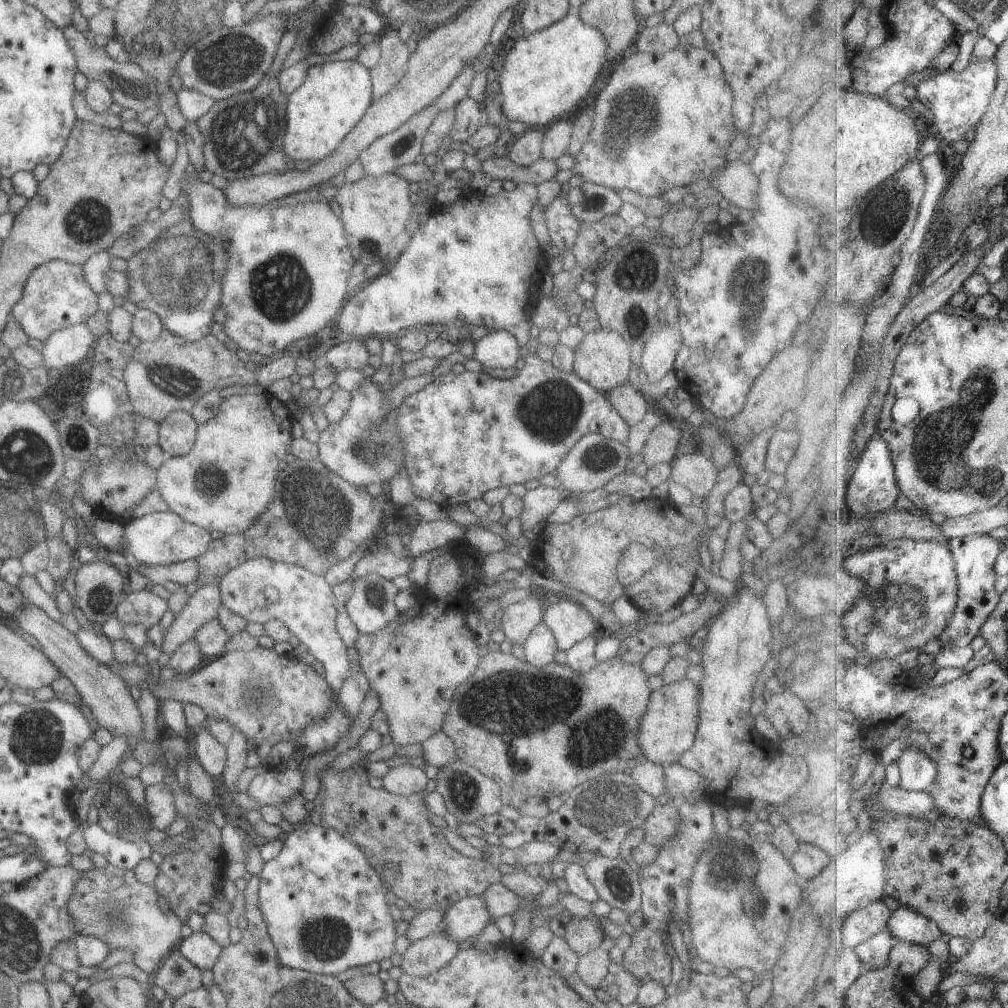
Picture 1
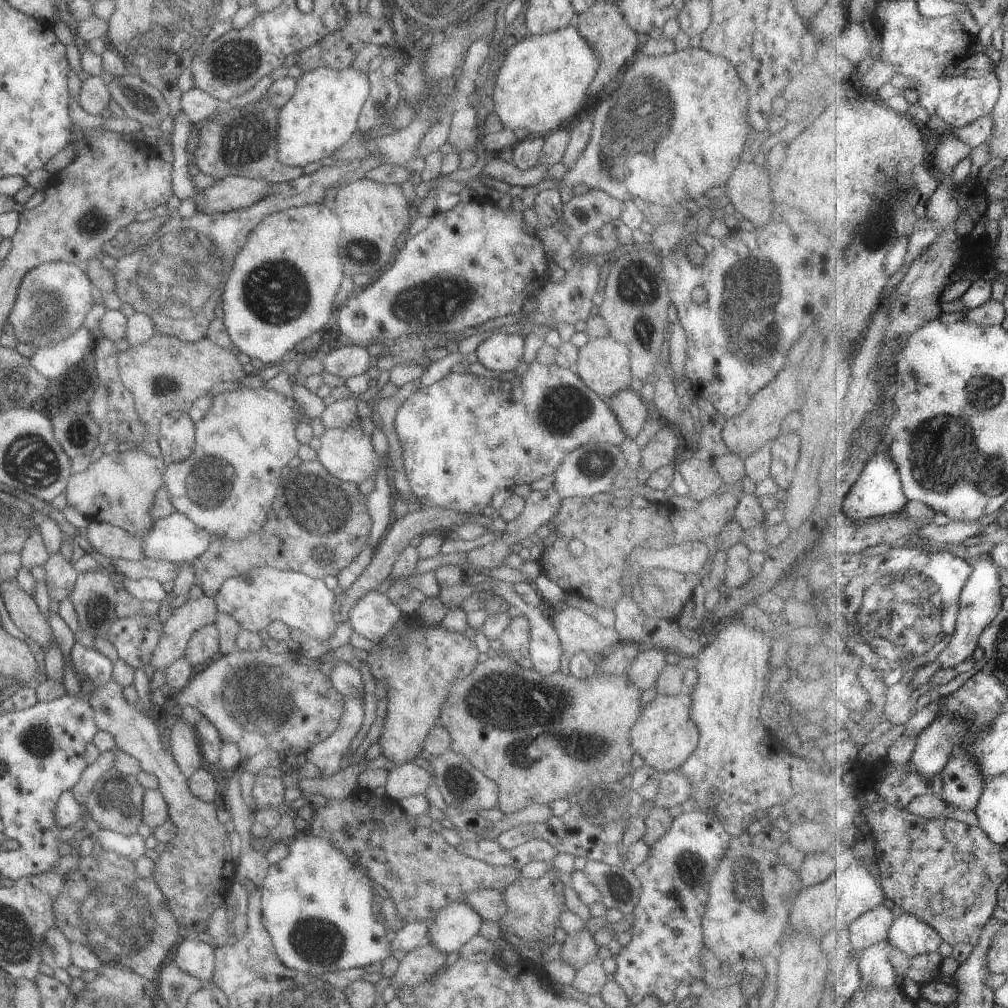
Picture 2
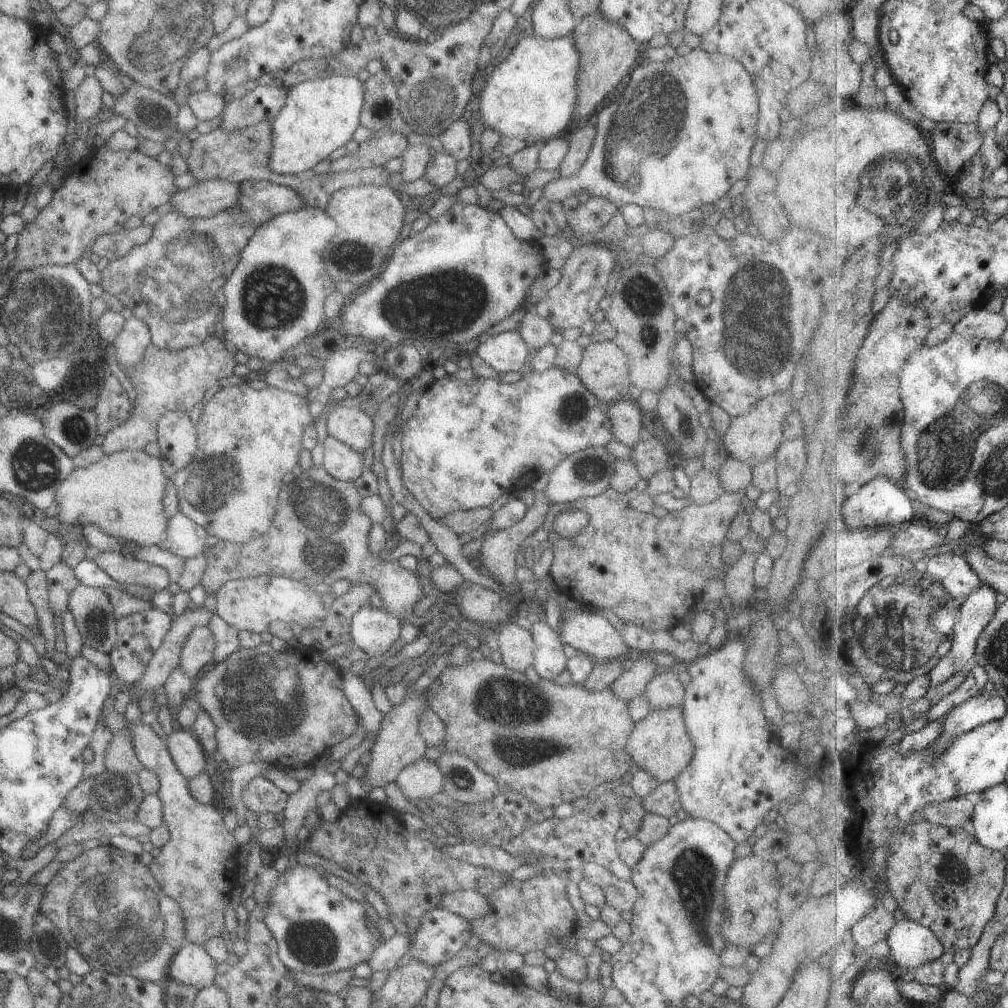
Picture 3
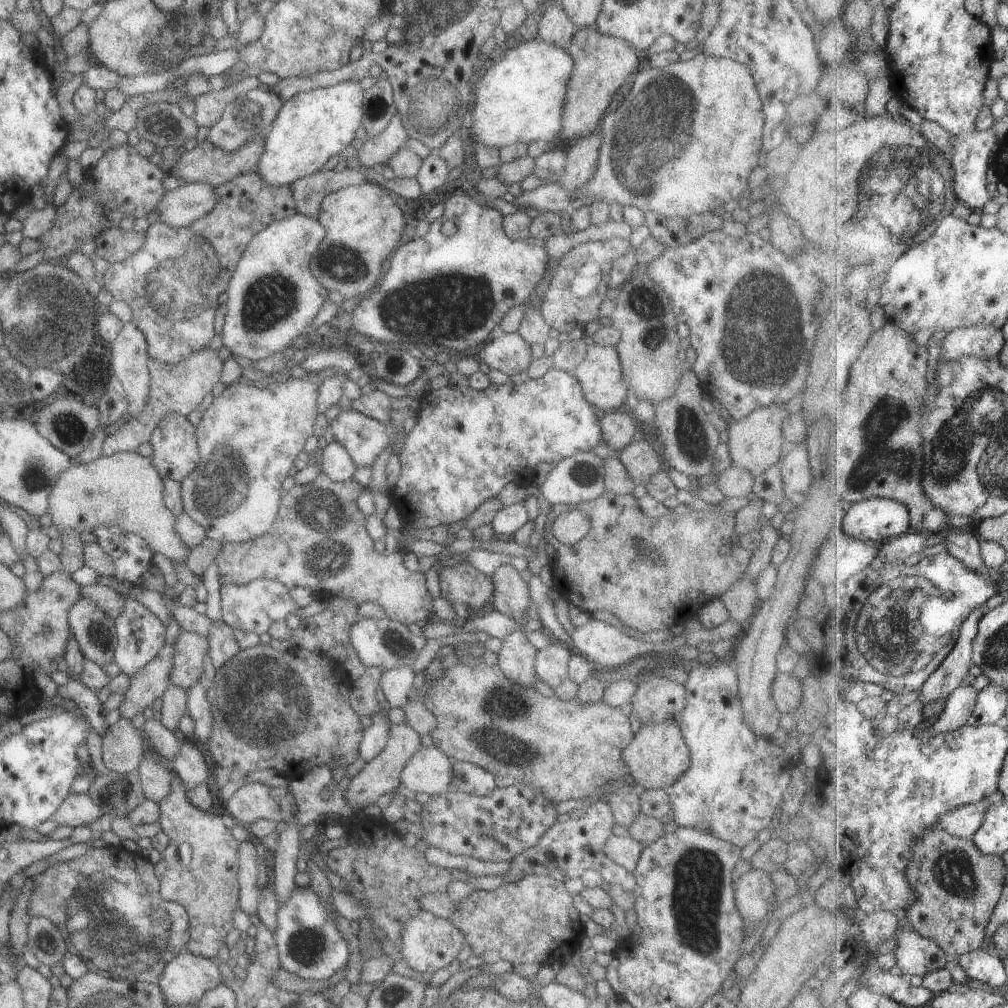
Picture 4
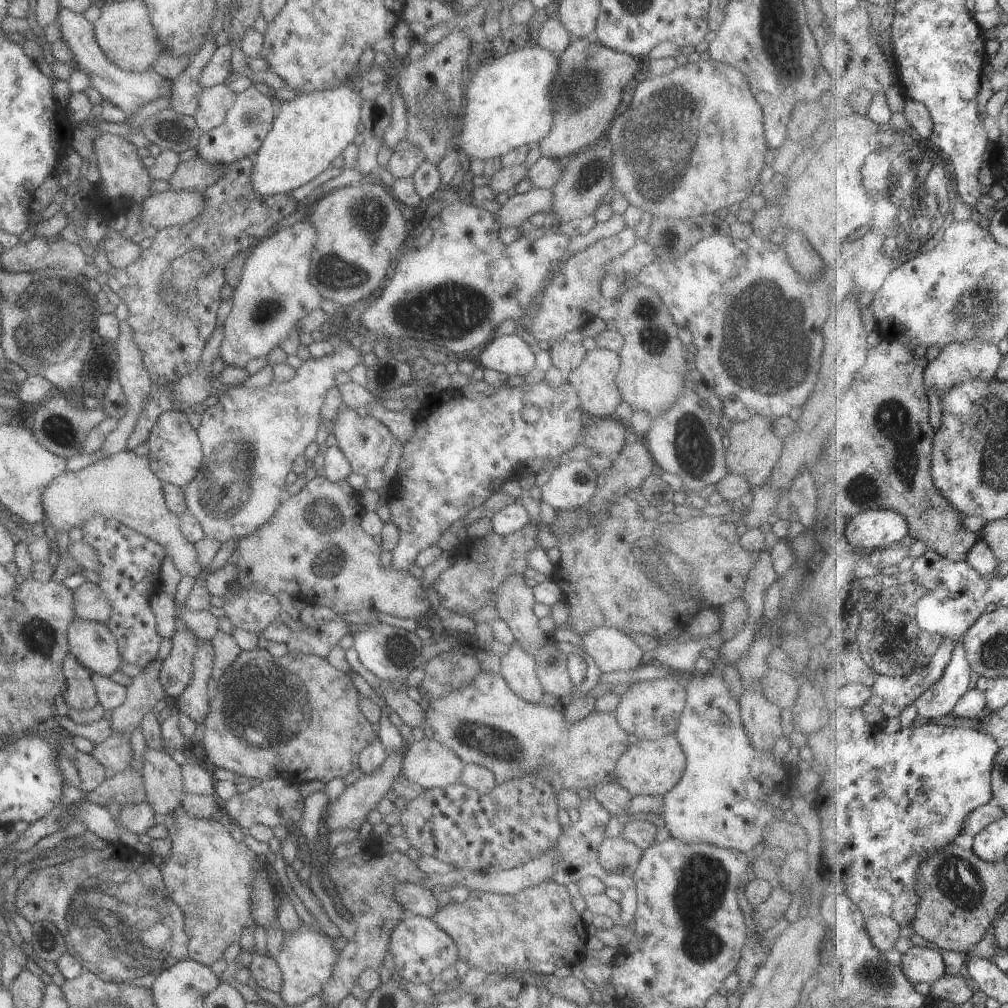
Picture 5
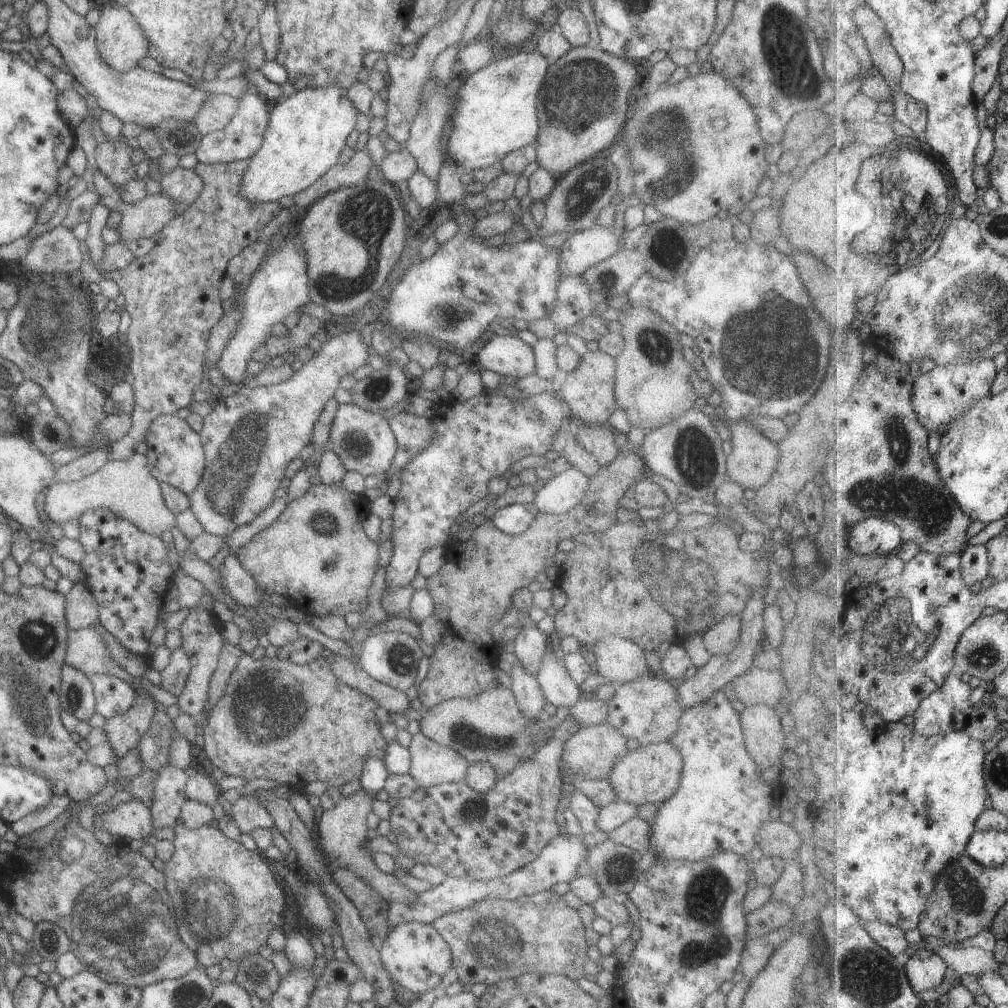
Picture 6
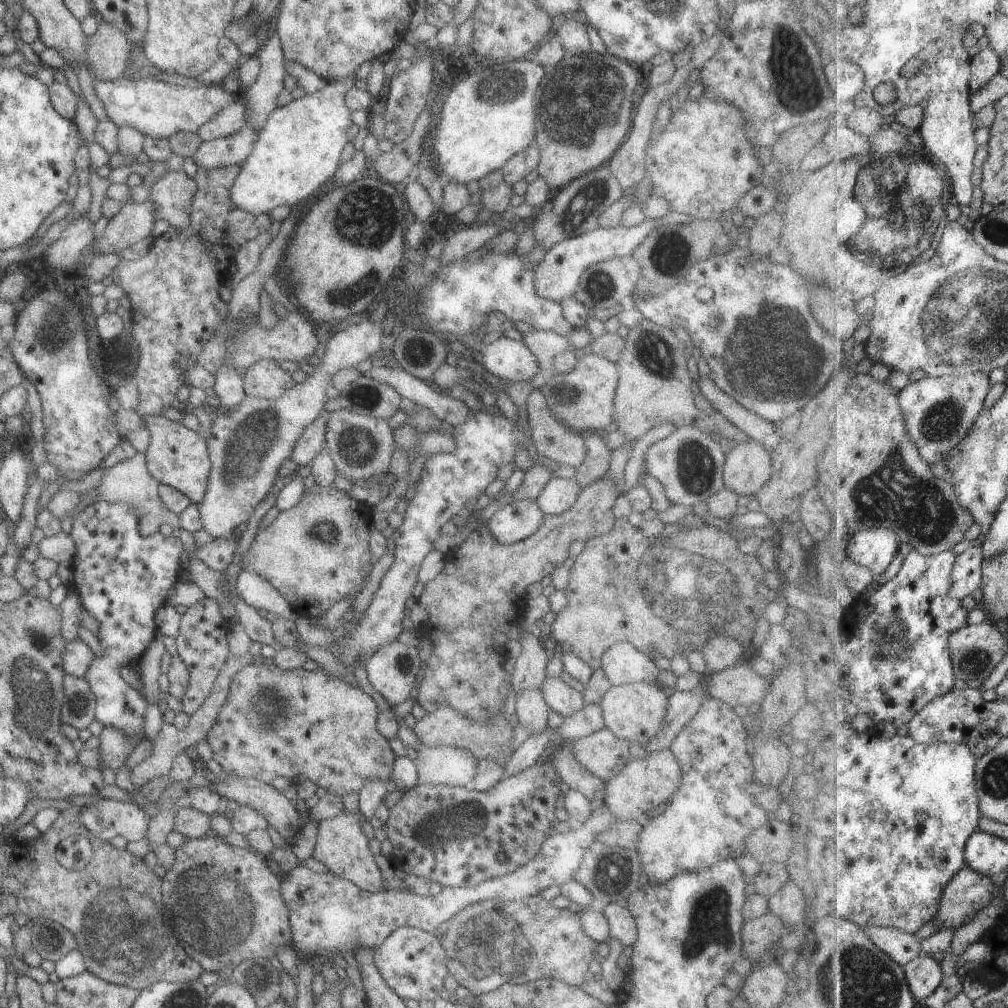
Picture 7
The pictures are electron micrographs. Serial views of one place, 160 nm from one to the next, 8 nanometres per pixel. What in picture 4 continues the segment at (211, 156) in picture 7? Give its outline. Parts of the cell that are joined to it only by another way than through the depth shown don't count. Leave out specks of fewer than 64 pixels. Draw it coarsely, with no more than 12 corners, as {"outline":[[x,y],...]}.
{"outline":[[248,90],[223,109],[205,140],[237,150],[268,130],[281,105]]}

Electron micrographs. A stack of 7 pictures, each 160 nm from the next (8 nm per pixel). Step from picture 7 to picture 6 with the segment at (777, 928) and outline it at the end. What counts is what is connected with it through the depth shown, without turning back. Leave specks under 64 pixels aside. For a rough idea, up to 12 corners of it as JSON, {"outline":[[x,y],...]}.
{"outline":[[770,899],[746,914],[745,940],[787,925],[789,906]]}

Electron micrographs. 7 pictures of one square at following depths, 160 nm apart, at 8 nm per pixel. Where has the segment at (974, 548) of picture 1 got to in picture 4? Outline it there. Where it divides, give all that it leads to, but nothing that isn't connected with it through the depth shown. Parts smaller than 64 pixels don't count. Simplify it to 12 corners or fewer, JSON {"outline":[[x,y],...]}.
{"outline":[[986,608],[965,620],[955,648],[921,687],[919,701],[948,698],[969,676]]}

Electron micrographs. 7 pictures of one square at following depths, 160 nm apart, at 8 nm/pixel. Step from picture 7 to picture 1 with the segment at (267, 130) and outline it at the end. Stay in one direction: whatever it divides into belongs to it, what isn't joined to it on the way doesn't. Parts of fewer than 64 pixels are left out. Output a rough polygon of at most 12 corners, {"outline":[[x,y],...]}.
{"outline":[[356,60],[307,68],[286,96],[287,158],[325,158],[372,103]]}

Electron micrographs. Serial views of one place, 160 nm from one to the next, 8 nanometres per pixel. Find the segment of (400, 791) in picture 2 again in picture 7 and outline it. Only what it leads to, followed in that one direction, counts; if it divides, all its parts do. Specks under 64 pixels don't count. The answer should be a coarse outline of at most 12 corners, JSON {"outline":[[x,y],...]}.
{"outline":[[415,741],[419,784],[465,787],[478,760]]}

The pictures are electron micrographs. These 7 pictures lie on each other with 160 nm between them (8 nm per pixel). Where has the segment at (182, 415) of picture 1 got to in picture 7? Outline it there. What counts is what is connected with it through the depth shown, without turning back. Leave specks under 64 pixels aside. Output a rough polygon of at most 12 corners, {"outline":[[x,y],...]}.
{"outline":[[148,416],[147,472],[193,505],[209,475],[205,439]]}

